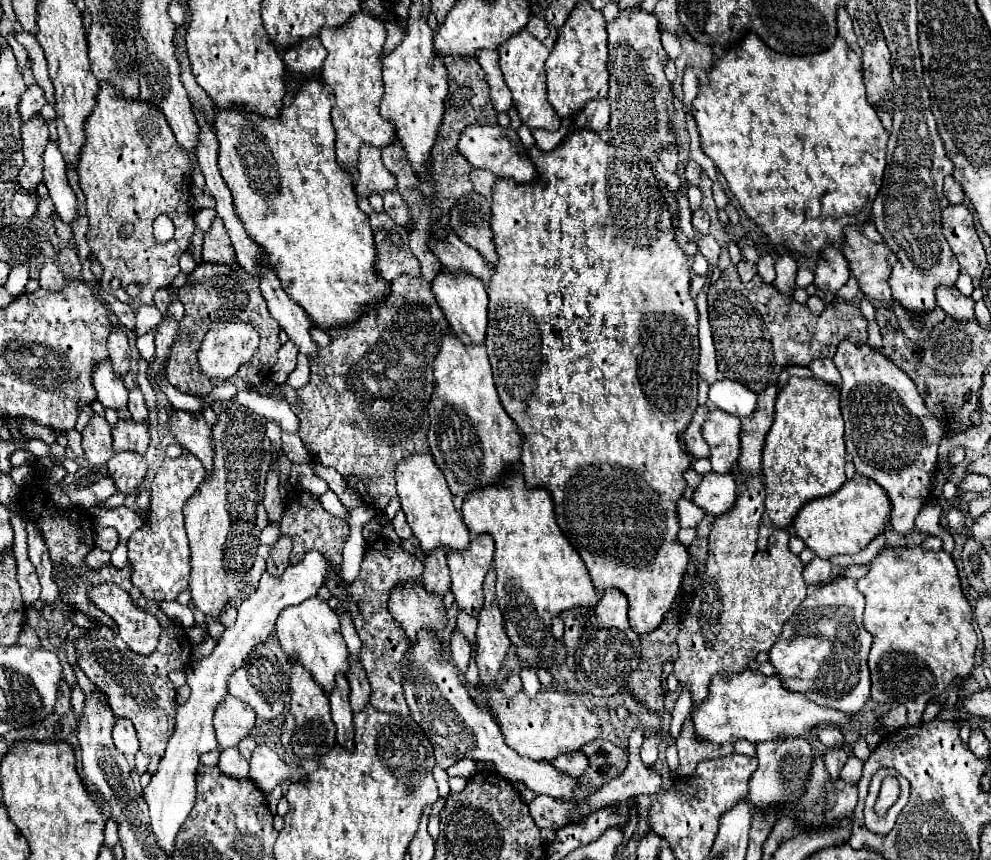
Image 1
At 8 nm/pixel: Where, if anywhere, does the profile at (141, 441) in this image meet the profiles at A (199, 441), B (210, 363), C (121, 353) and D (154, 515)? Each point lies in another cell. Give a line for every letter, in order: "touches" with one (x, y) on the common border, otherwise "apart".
A: apart
B: apart
C: apart
D: apart

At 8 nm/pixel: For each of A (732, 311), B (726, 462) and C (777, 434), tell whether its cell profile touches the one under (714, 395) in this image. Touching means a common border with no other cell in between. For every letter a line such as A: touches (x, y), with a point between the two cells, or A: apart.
A: touches (740, 383)
B: touches (727, 412)
C: apart

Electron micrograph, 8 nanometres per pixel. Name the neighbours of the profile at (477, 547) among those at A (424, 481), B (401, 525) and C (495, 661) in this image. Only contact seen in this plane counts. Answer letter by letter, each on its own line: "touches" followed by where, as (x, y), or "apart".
A: touches (462, 549)
B: apart
C: touches (483, 592)

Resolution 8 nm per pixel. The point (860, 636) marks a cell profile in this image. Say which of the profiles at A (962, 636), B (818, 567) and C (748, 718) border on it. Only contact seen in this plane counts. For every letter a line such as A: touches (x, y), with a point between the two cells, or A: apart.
A: touches (869, 633)
B: touches (824, 583)
C: touches (811, 699)

